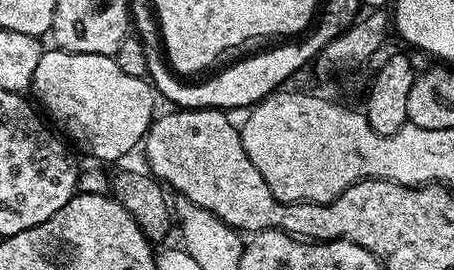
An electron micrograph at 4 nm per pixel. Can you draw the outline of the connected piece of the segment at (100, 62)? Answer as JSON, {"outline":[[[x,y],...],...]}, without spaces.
{"outline":[[[51,48],[37,64],[33,91],[43,101],[42,109],[63,122],[64,128],[93,157],[115,162],[146,139],[156,117],[155,90],[149,83],[147,78],[125,76],[112,55],[70,54]]]}

